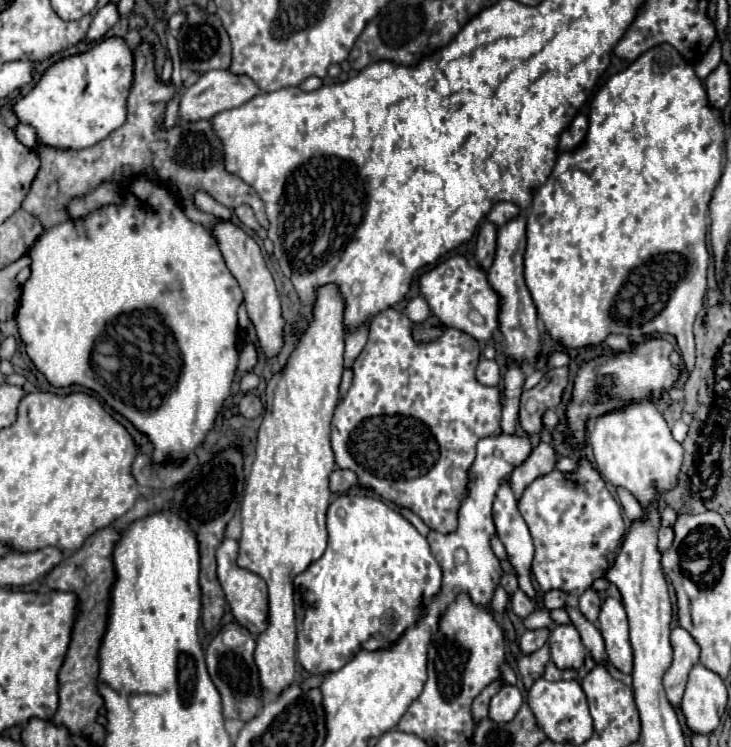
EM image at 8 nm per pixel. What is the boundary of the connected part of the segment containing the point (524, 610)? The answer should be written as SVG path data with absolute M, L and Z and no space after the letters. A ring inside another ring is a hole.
M515 590L515 594L511 596L511 610L513 610L517 616L525 618L525 616L529 616L529 614L535 610L535 604L525 596L525 592Z

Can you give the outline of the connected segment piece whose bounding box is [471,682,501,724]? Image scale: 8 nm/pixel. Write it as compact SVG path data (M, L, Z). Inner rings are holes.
M493 682L491 686L487 686L475 700L473 700L473 706L471 706L471 714L473 714L473 722L479 724L481 720L487 718L487 708L489 708L489 700L497 694L499 690L499 682Z

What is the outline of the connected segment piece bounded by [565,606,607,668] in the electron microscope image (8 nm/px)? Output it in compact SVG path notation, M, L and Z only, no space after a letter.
M565 606L565 610L567 610L567 614L571 616L571 622L573 622L573 626L577 628L577 632L581 634L581 642L583 642L583 646L589 650L589 654L593 656L593 660L595 660L597 664L603 664L603 666L607 668L607 652L605 652L605 642L603 642L603 636L601 636L601 632L599 632L599 628L597 628L593 622L589 622L589 620L581 614L579 608L573 610L573 606Z

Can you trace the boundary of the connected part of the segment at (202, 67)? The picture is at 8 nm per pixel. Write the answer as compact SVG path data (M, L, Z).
M189 4L183 8L185 12L185 22L179 30L179 58L181 62L193 70L193 72L209 72L213 68L229 68L231 64L231 44L229 44L229 36L221 24L221 20L215 14L209 14L205 8L197 6L197 4Z

